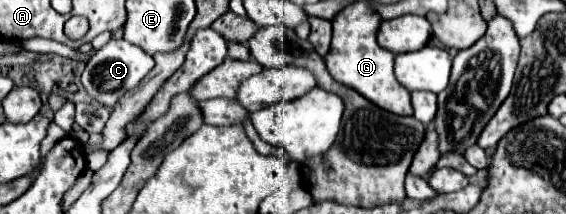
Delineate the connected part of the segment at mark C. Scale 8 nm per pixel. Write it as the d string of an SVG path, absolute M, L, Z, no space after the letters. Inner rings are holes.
M112 38L106 46L102 46L100 50L96 50L94 56L86 62L86 68L84 68L84 72L82 72L82 84L84 84L86 92L88 92L94 100L98 100L100 104L104 104L106 108L112 110L112 108L120 102L120 98L122 98L126 92L134 90L134 88L140 84L140 80L142 80L152 68L154 68L154 58L152 58L150 54L142 52L138 46L126 42L124 38L120 38L120 40Z

